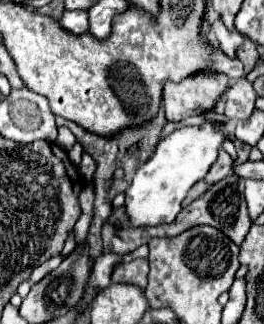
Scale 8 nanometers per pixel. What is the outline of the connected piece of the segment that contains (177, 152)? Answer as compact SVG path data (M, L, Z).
M205 121L197 127L179 127L161 139L155 147L153 157L141 165L133 177L131 187L125 191L125 207L135 227L173 223L181 211L181 201L187 191L201 181L217 161L219 149L225 141L225 129L217 127L217 121Z

